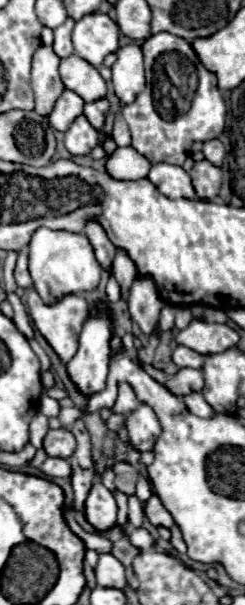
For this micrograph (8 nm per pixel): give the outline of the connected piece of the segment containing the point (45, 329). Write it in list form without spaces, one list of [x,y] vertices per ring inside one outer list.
[[[36,290],[28,292],[28,312],[34,320],[34,326],[40,330],[40,334],[46,338],[46,342],[52,346],[52,350],[58,354],[58,358],[66,364],[74,354],[78,346],[78,334],[86,322],[86,318],[92,314],[92,306],[78,294],[70,294],[62,298],[58,304],[46,306]]]

